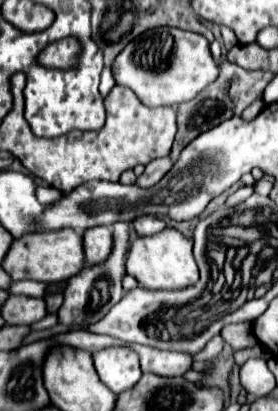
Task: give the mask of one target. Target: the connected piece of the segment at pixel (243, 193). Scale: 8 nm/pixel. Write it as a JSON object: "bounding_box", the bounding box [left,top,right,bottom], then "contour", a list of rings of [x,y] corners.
{"bounding_box":[226,185,254,207],"contour":[[[253,185],[249,186],[243,186],[239,188],[236,192],[234,192],[232,195],[230,195],[226,201],[226,205],[228,207],[234,207],[238,205],[239,203],[245,201],[247,198],[249,198],[252,193],[254,192]]]}

